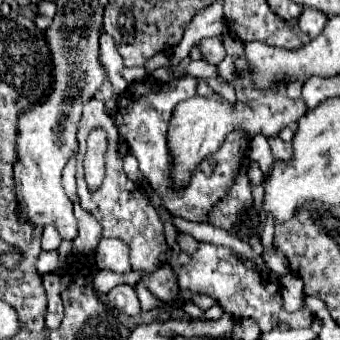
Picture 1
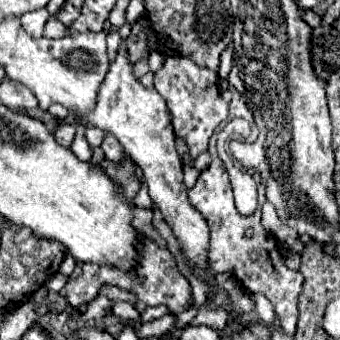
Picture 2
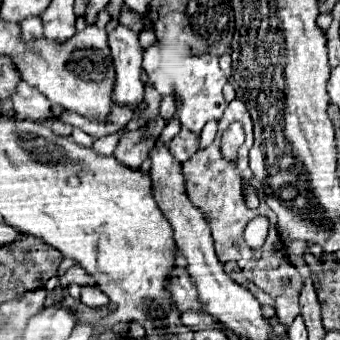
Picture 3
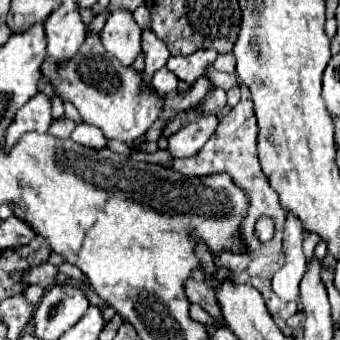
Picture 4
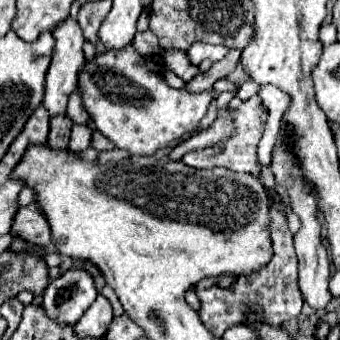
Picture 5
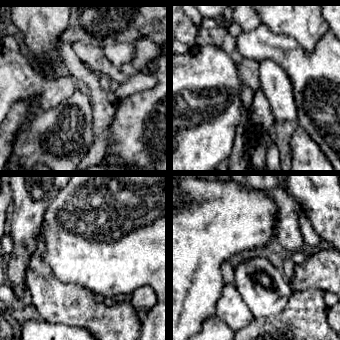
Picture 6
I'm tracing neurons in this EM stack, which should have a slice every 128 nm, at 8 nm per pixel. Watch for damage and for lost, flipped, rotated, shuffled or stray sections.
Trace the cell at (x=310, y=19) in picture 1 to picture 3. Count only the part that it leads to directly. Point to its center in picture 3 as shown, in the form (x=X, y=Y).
(x=32, y=28)

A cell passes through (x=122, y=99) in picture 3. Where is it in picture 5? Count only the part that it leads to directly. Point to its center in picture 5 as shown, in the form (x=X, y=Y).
(x=119, y=28)

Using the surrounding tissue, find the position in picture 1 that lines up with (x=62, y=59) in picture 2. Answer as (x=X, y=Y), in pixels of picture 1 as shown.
(x=277, y=59)

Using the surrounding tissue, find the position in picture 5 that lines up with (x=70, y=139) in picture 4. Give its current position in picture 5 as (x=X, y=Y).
(x=70, y=139)

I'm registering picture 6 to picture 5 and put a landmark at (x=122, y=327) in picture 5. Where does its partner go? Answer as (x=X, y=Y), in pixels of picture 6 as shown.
(x=220, y=333)

